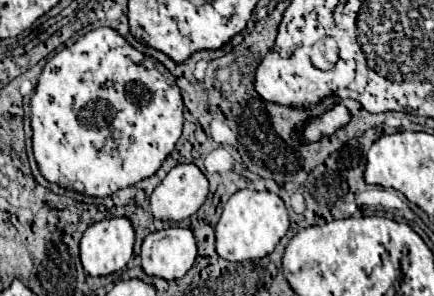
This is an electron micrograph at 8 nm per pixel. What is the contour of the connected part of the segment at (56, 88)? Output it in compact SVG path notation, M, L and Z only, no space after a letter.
M97 28L97 30L87 32L83 38L79 38L73 46L63 48L61 52L57 52L45 64L45 68L43 68L43 72L39 76L39 84L35 88L35 94L31 98L31 128L33 128L33 154L35 154L35 160L37 160L39 168L41 168L41 174L49 182L57 182L63 188L69 188L69 190L75 190L75 192L83 192L87 196L105 198L105 196L111 196L113 192L117 192L121 188L133 186L139 180L153 176L159 170L161 162L167 158L167 154L173 150L175 142L181 136L181 130L183 130L183 98L181 98L181 92L179 92L177 84L175 84L173 74L159 60L135 50L117 30L113 30L113 28Z

